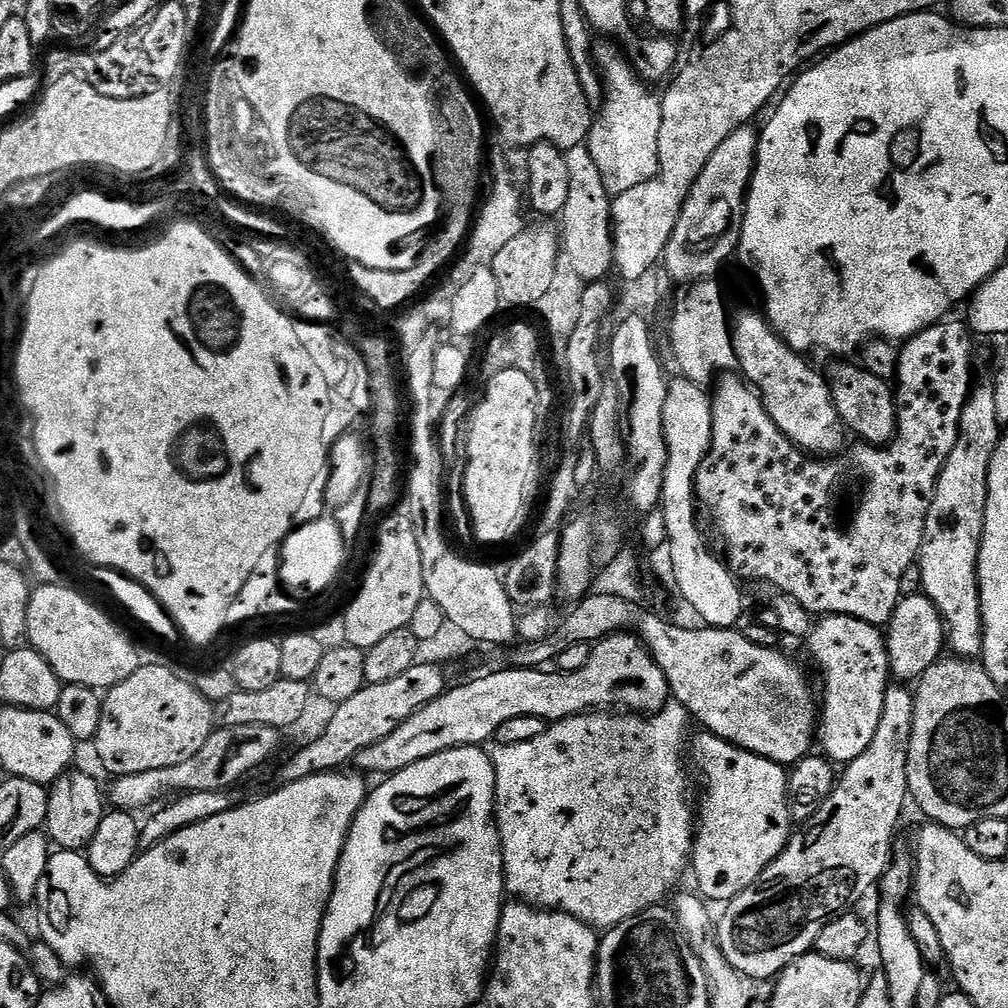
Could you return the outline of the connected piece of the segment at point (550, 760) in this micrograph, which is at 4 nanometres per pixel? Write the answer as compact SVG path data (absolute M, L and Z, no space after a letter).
M669 702L660 709L659 712L653 712L648 715L644 714L617 714L612 710L593 710L585 712L578 716L571 716L565 720L558 720L547 725L547 728L538 737L534 737L526 742L518 742L517 745L506 745L504 747L493 747L490 755L492 758L492 765L496 771L496 829L500 832L500 845L504 851L504 887L509 897L515 898L517 901L525 904L533 905L537 908L547 908L557 912L565 912L574 918L578 918L583 924L591 924L593 929L607 930L626 922L626 918L634 918L640 912L644 912L647 908L659 905L660 900L668 892L668 887L679 878L690 864L690 857L692 855L692 837L694 835L694 804L688 801L688 776L684 773L684 764L680 761L680 751L685 751L686 737L689 735L688 724L690 725L690 717L687 710L680 704Z

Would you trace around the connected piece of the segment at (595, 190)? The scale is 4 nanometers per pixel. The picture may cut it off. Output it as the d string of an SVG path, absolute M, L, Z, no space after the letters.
M587 143L579 144L564 152L566 171L570 178L570 194L566 197L564 211L558 217L559 243L562 245L562 256L566 261L572 260L572 268L576 276L583 282L600 282L604 275L613 271L612 263L612 201L606 186L602 182L602 174L598 174L598 166L590 154Z

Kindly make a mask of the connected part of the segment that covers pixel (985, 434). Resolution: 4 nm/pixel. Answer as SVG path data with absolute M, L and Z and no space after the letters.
M977 383L960 415L958 436L946 466L936 483L934 498L926 518L926 530L918 557L920 587L940 613L946 644L960 658L981 655L984 638L980 627L980 587L976 581L976 563L984 529L984 511L988 493L988 471L1000 441L1002 421L996 413L995 387Z

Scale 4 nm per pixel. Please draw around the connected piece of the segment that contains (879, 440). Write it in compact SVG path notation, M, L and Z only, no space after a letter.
M836 362L832 373L827 373L828 389L832 392L832 401L840 417L844 419L844 427L849 433L856 435L857 441L887 446L896 439L896 398L889 381L882 380L865 372L863 367L855 363Z

